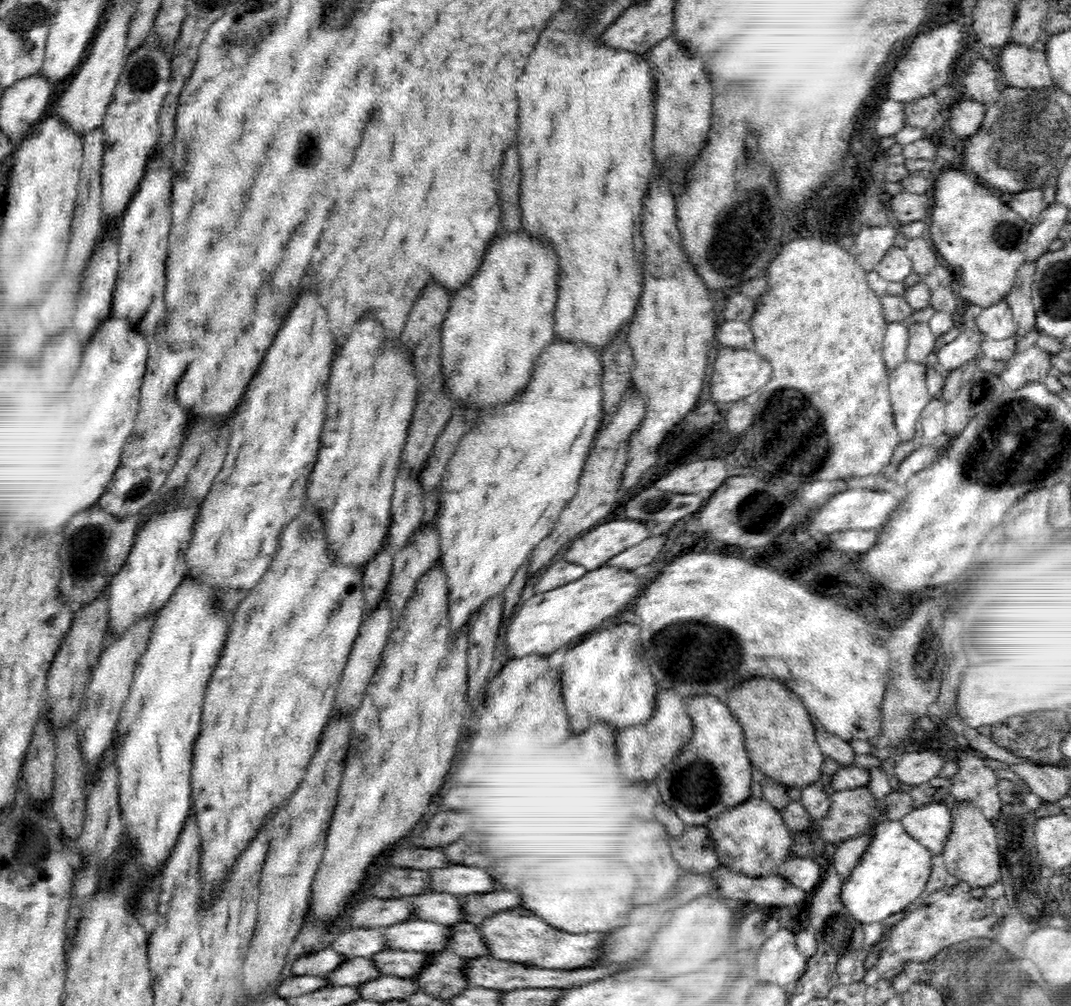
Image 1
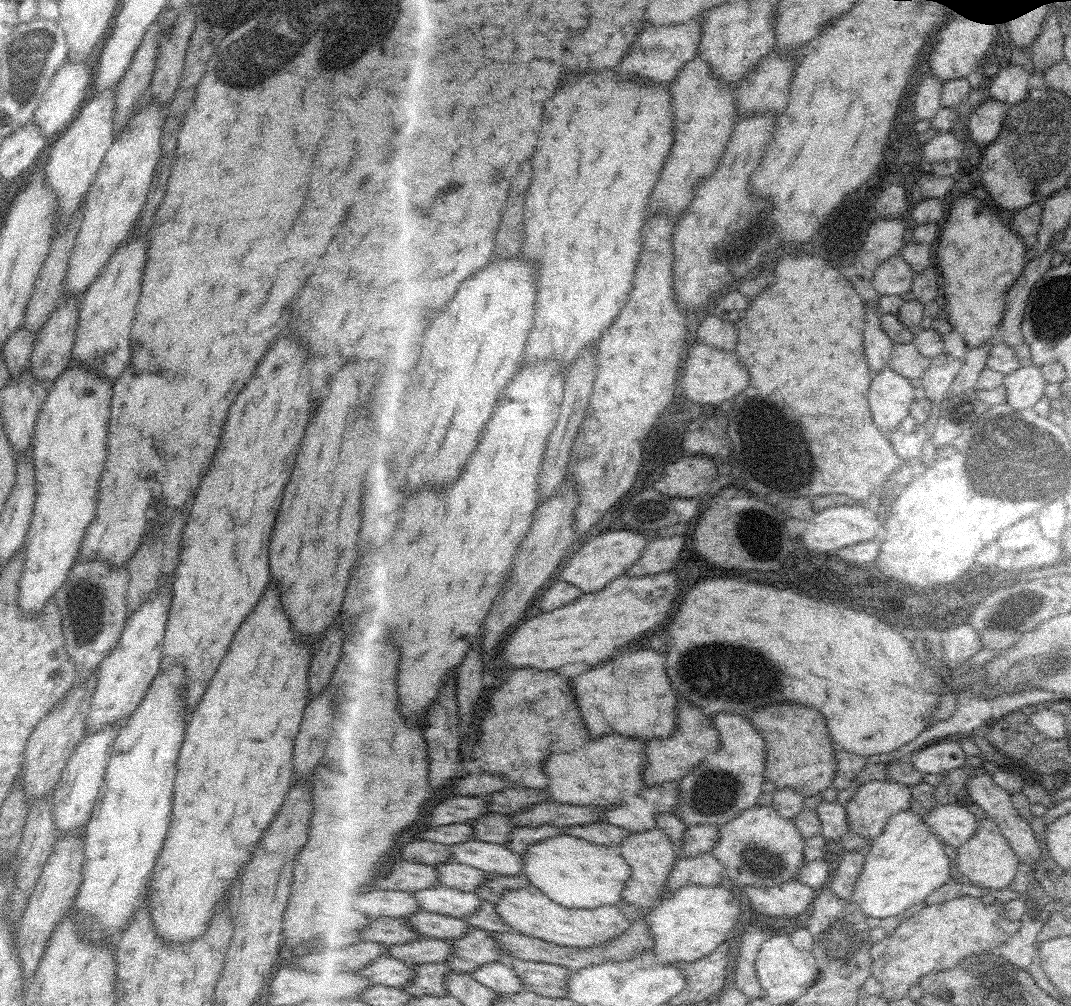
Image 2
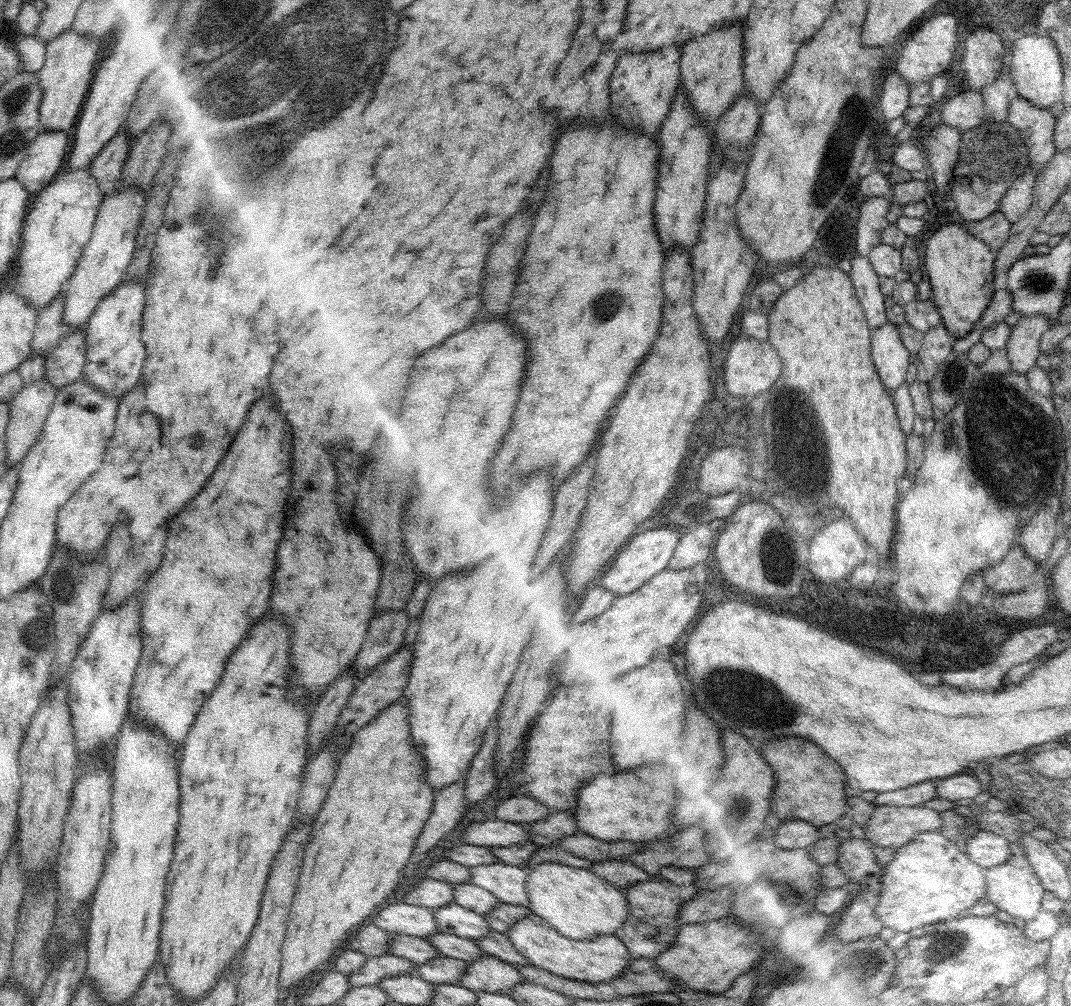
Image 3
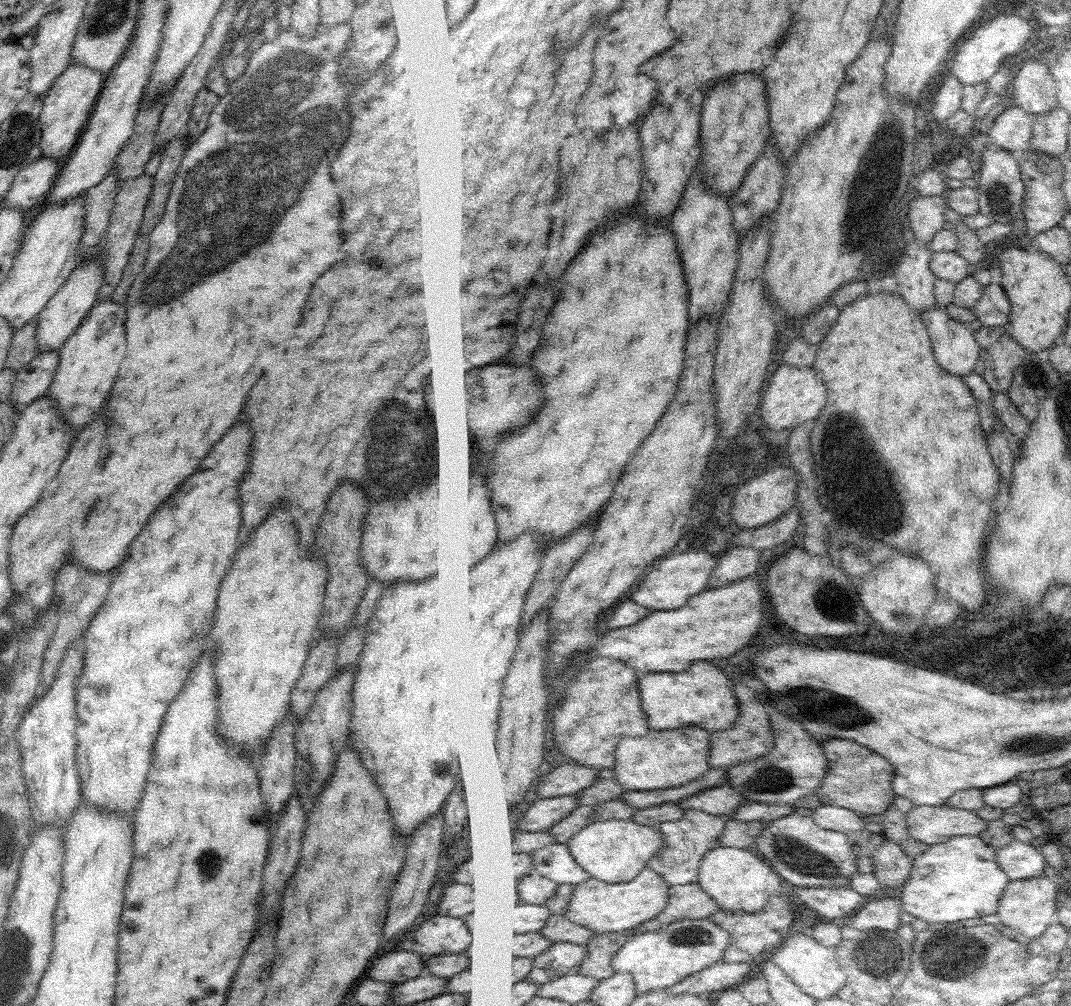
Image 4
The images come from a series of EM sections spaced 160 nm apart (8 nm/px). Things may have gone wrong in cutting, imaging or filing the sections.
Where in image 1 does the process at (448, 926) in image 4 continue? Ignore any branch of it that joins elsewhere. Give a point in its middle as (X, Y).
(356, 943)

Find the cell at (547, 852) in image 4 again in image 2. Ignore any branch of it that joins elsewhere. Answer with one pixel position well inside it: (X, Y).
(487, 857)

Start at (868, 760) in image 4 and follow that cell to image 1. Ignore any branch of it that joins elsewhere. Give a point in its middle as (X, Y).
(780, 739)

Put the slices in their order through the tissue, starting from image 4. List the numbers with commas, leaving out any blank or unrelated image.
4, 3, 2, 1

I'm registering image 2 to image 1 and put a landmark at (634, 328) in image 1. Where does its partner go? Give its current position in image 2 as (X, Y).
(611, 300)

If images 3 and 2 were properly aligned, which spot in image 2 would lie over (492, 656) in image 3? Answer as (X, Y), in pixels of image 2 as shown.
(454, 634)

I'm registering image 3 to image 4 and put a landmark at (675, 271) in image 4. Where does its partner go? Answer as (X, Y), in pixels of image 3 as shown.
(643, 249)

